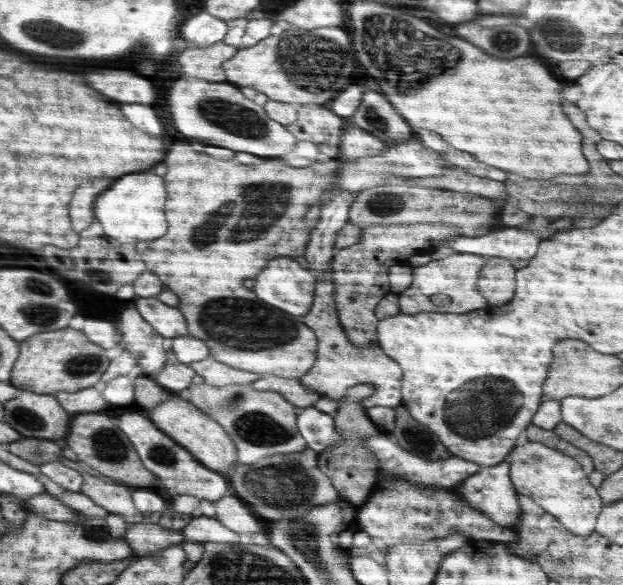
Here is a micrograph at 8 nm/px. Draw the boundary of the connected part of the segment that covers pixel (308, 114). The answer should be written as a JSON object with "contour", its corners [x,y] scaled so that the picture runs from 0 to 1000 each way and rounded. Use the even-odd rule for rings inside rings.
{"contour":[[[509,178],[482,179],[477,205],[459,215],[478,241],[502,244],[520,272],[535,272],[544,260],[544,236],[551,229],[555,205],[535,195],[525,181]],[[531,260],[531,263],[528,263]]]}

